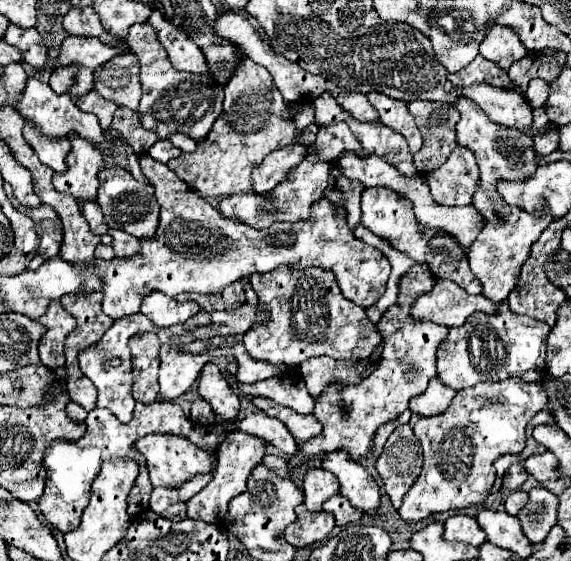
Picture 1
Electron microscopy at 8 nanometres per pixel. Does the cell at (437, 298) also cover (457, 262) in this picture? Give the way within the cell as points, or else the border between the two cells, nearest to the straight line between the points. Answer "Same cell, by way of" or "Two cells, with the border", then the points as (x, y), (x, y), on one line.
Two cells, with the border (435, 277), (441, 277), (442, 279), (454, 281), (454, 283), (462, 287), (463, 290), (466, 290), (466, 293), (482, 294)

